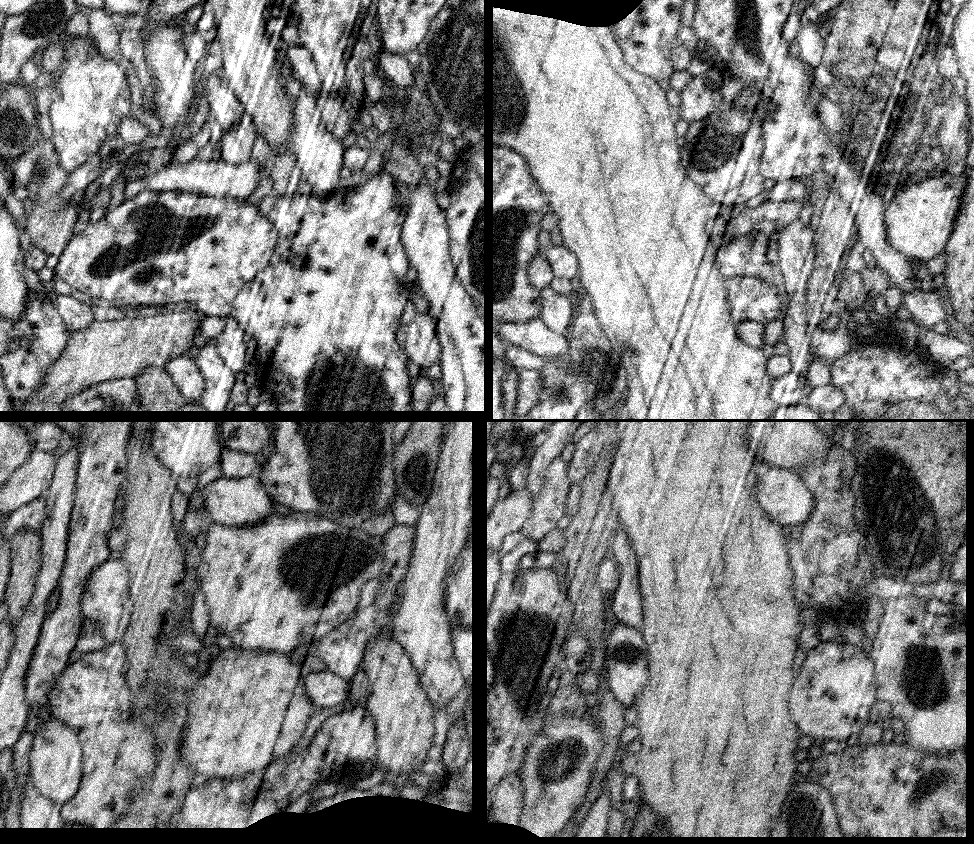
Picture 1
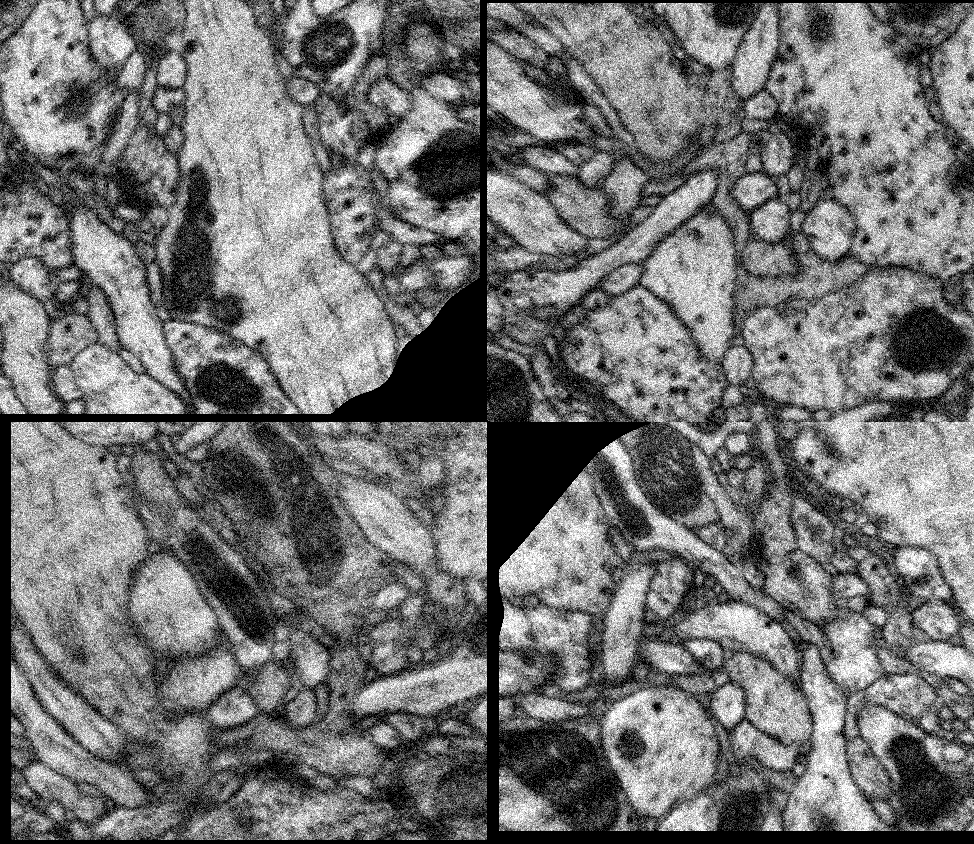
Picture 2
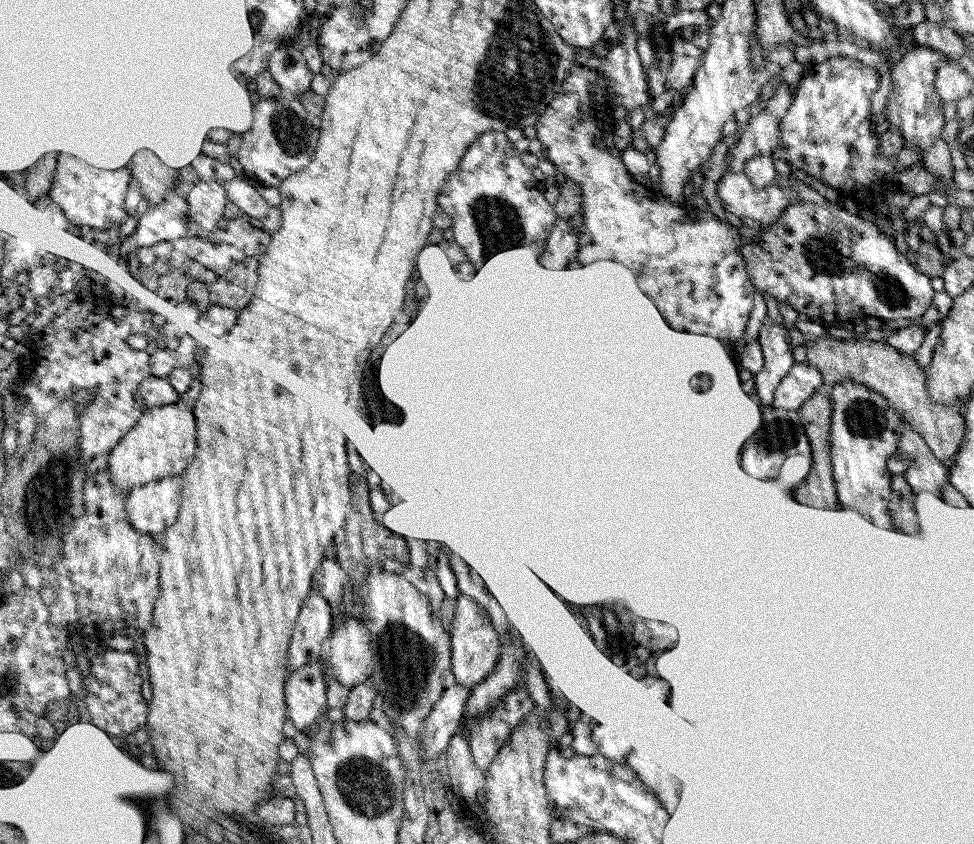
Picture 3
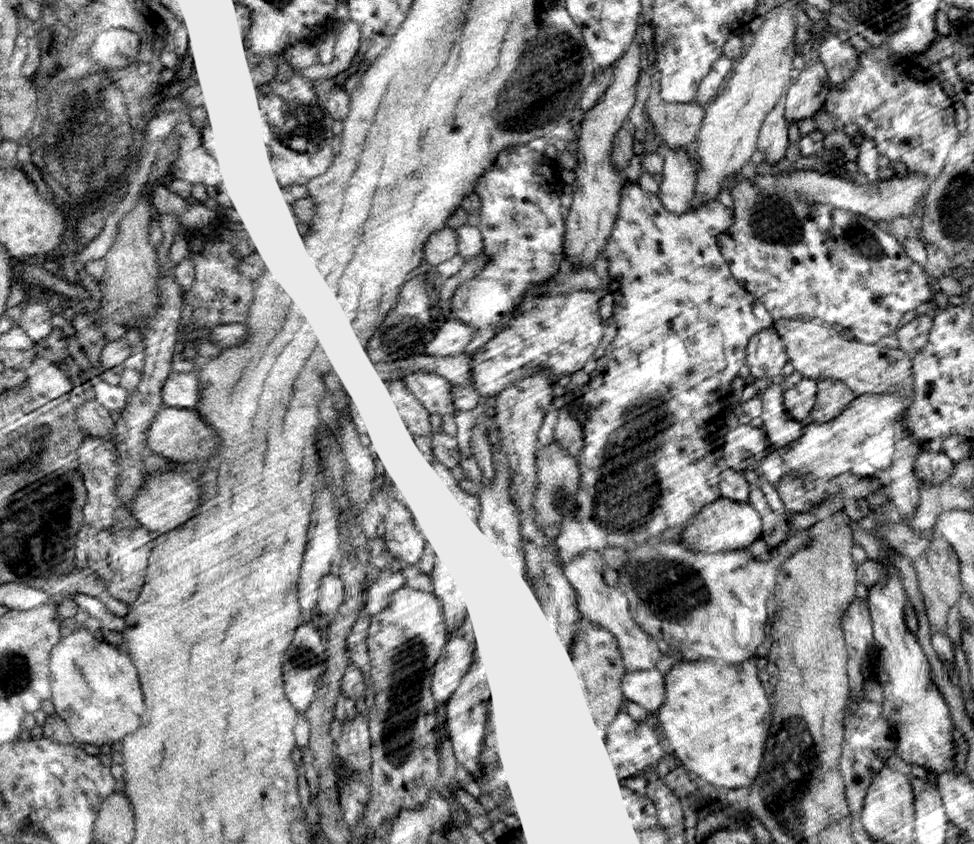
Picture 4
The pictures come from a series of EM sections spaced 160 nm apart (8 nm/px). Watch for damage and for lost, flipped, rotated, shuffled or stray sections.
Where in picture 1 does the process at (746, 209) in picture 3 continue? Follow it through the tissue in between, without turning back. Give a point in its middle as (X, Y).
(214, 178)

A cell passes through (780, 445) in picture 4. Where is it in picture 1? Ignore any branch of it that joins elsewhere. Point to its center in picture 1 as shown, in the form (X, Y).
(220, 380)

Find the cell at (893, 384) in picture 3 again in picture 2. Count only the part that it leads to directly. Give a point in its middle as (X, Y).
(815, 276)

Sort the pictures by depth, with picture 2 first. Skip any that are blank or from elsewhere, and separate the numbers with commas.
2, 4, 1, 3

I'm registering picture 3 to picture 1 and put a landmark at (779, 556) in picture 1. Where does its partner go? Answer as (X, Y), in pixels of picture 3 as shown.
(166, 565)

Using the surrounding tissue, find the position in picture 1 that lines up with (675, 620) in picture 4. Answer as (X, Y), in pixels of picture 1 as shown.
(302, 609)

